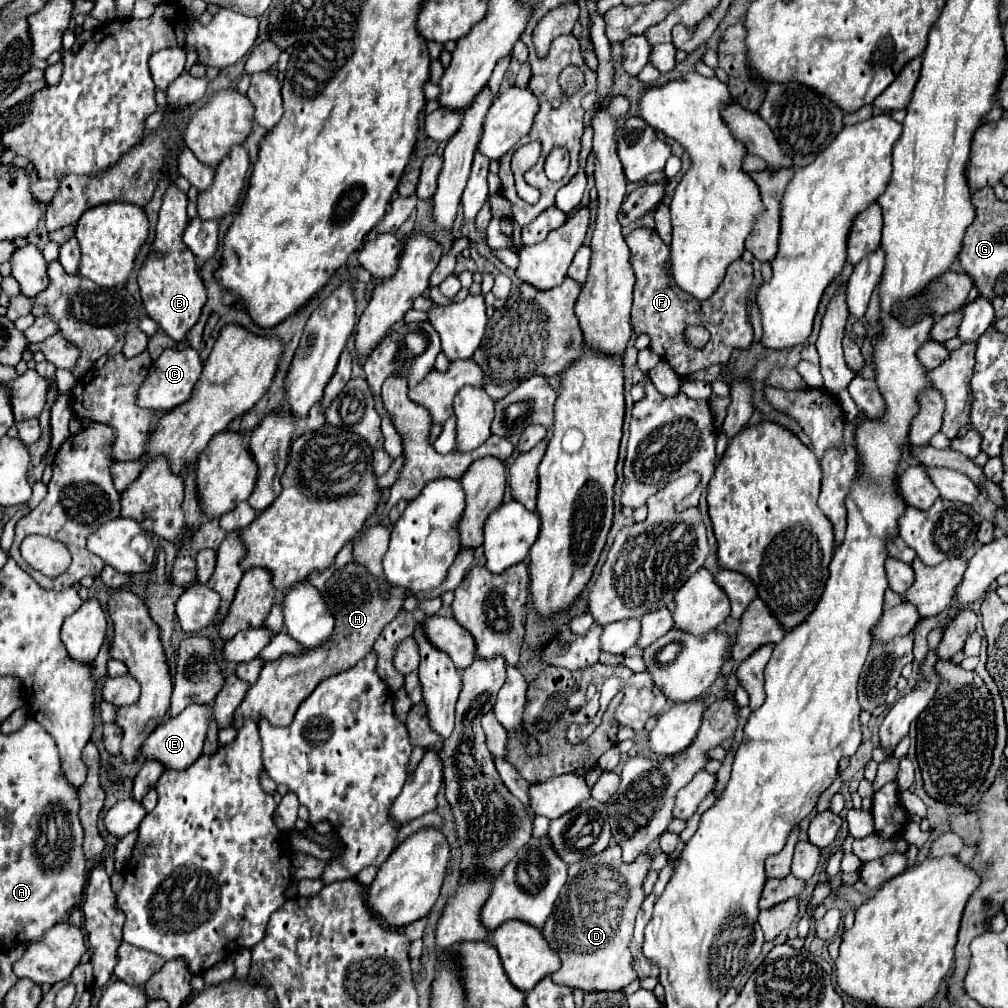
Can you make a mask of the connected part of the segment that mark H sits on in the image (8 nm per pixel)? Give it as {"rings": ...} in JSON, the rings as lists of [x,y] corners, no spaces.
{"rings":[[[349,562],[343,568],[339,568],[327,580],[327,584],[323,588],[323,600],[329,606],[329,610],[331,610],[331,614],[335,616],[335,622],[337,622],[331,638],[325,644],[321,644],[317,648],[309,648],[309,650],[305,650],[297,656],[295,654],[283,654],[279,660],[265,662],[259,680],[253,686],[249,686],[247,696],[243,698],[239,708],[235,710],[233,728],[239,728],[241,722],[245,722],[247,718],[259,722],[261,716],[269,718],[269,722],[273,726],[291,724],[301,702],[315,690],[315,686],[323,678],[355,666],[367,652],[371,652],[373,642],[379,638],[383,628],[399,614],[403,600],[409,594],[403,586],[389,584],[387,590],[391,590],[389,592],[391,598],[383,598],[379,594],[381,590],[377,590],[377,588],[381,588],[377,584],[377,578],[371,576],[357,562]]]}

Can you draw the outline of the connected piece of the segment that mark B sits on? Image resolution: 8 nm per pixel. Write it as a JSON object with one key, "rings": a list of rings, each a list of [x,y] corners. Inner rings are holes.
{"rings":[[[175,184],[167,188],[163,194],[163,204],[159,210],[159,220],[155,228],[155,240],[151,244],[149,256],[139,268],[139,290],[141,300],[147,316],[159,324],[159,328],[173,338],[175,342],[181,342],[185,334],[193,328],[193,324],[199,320],[201,308],[207,300],[205,286],[197,274],[197,264],[193,252],[183,242],[183,230],[189,222],[187,218],[187,194],[179,190]]]}

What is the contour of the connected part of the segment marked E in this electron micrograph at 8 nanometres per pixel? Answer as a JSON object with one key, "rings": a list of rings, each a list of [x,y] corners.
{"rings":[[[187,706],[179,716],[169,718],[165,724],[159,724],[155,732],[151,732],[147,742],[143,742],[141,746],[141,756],[149,762],[151,760],[161,762],[165,768],[171,770],[187,770],[203,750],[203,740],[211,714],[213,714],[211,706]]]}

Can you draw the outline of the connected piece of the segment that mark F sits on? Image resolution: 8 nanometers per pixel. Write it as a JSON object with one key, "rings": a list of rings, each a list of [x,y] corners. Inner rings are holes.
{"rings":[[[637,228],[625,236],[631,250],[629,262],[635,274],[633,308],[631,308],[631,330],[633,334],[647,334],[649,348],[665,358],[679,376],[709,368],[713,364],[725,364],[733,350],[745,350],[753,342],[753,328],[747,316],[747,288],[753,280],[753,270],[729,270],[713,298],[707,302],[695,300],[691,294],[679,290],[671,278],[669,266],[669,246],[659,238],[655,230]],[[697,324],[709,330],[711,340],[705,348],[695,350],[683,342],[683,332],[687,326]]]}

